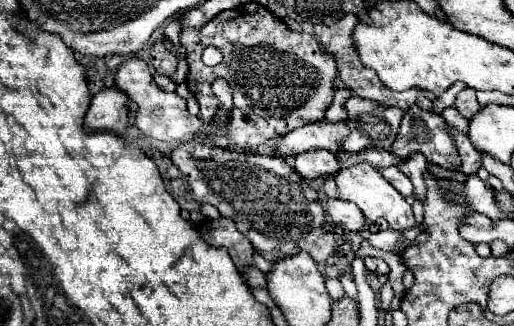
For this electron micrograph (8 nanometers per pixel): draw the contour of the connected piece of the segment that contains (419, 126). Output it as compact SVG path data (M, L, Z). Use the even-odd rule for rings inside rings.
M413 105L407 109L403 121L401 121L401 127L399 127L399 133L391 145L391 153L395 153L397 157L407 157L411 153L423 153L427 157L429 163L435 163L443 169L459 169L461 167L461 159L457 155L457 149L455 149L455 143L453 139L449 137L449 131L447 131L447 123L441 115L437 113L427 113L423 111L421 107Z

